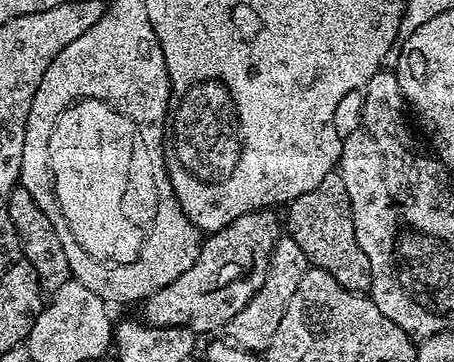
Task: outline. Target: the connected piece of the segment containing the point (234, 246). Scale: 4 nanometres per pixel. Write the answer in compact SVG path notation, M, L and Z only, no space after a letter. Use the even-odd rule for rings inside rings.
M269 207L252 209L218 233L208 234L192 267L140 302L140 316L145 324L183 327L194 335L224 330L225 324L235 319L235 315L247 307L255 291L259 291L269 269L269 257L279 236L279 217L273 213L276 212Z

